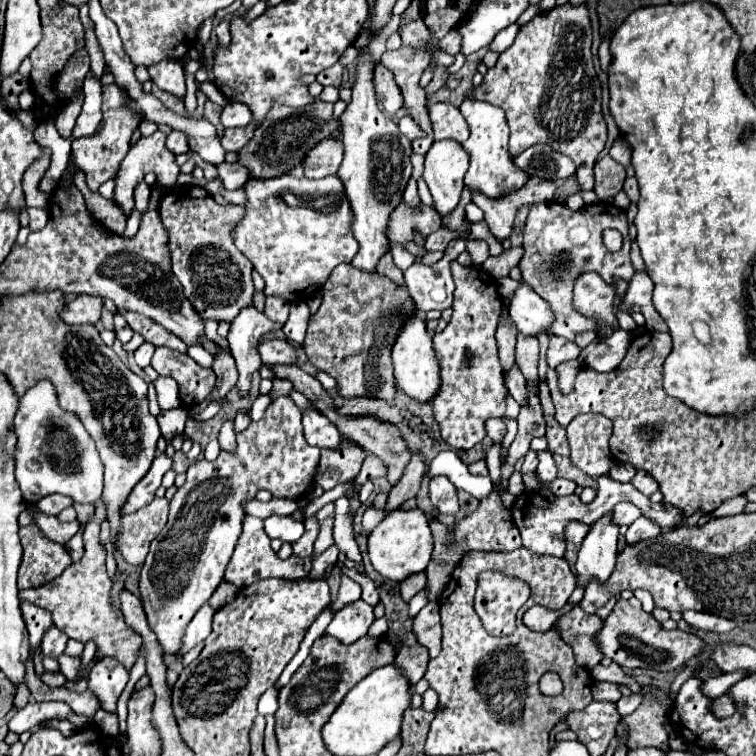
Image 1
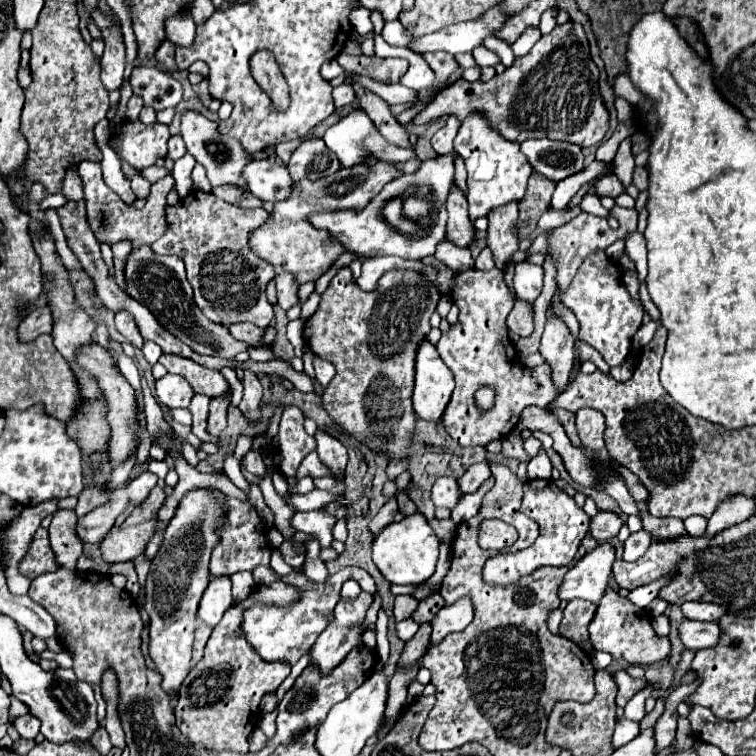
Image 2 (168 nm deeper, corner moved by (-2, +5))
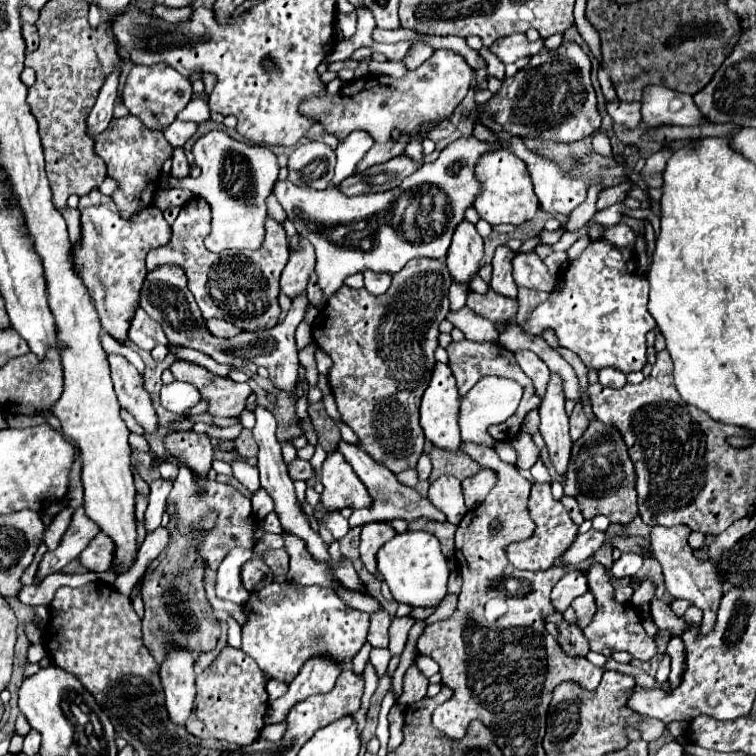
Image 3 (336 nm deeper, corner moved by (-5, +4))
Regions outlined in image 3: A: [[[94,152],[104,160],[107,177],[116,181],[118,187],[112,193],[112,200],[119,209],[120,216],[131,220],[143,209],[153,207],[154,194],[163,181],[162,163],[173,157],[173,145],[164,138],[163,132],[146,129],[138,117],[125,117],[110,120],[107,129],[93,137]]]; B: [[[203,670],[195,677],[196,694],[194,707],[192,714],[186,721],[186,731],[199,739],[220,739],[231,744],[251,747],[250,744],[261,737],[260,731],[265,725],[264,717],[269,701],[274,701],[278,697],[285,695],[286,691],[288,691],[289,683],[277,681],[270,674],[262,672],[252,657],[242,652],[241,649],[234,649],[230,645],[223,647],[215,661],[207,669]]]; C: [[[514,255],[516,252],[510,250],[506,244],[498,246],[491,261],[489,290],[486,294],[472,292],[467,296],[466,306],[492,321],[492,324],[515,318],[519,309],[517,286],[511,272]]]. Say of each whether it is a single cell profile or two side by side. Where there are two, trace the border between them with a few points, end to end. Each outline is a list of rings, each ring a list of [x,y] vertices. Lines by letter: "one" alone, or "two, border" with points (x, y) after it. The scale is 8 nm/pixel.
A: one
B: two, border (263, 672), (265, 689), (269, 700)
C: two, border (489, 288), (505, 296), (516, 298)

